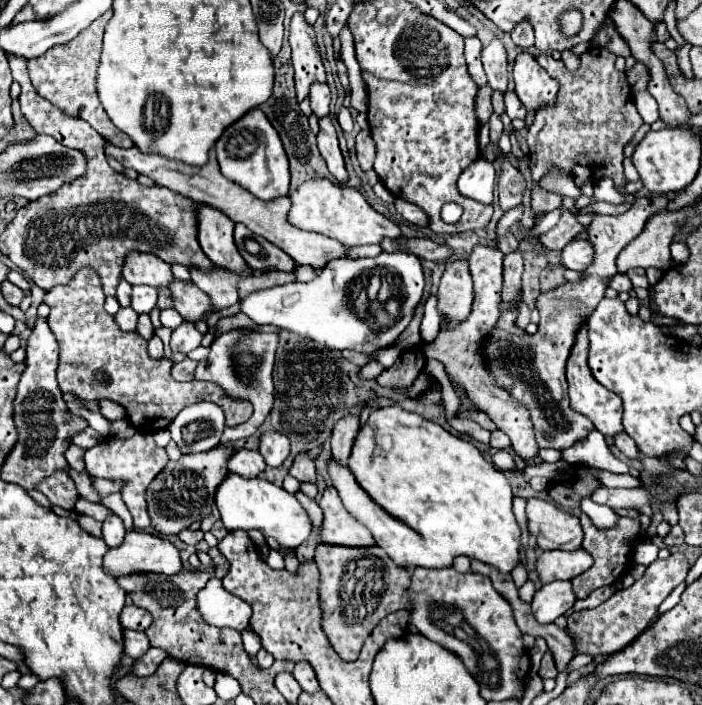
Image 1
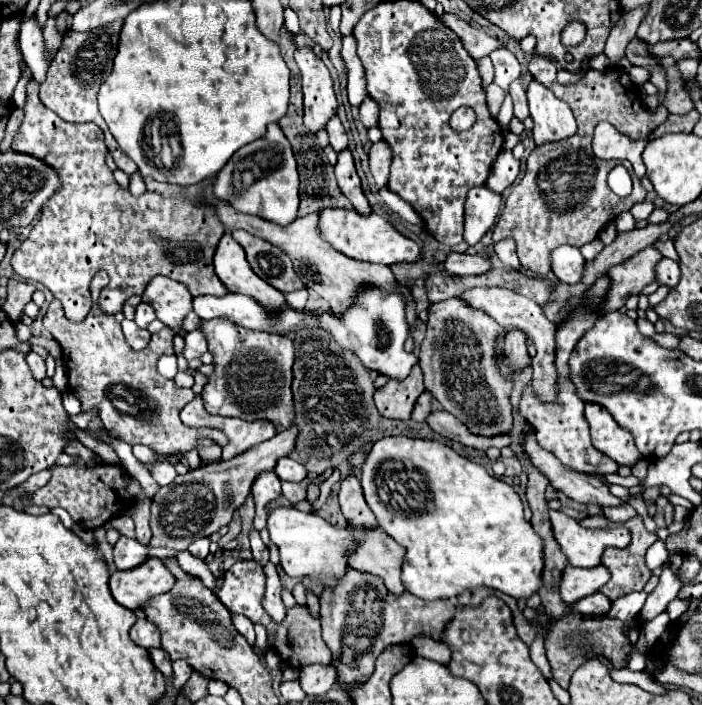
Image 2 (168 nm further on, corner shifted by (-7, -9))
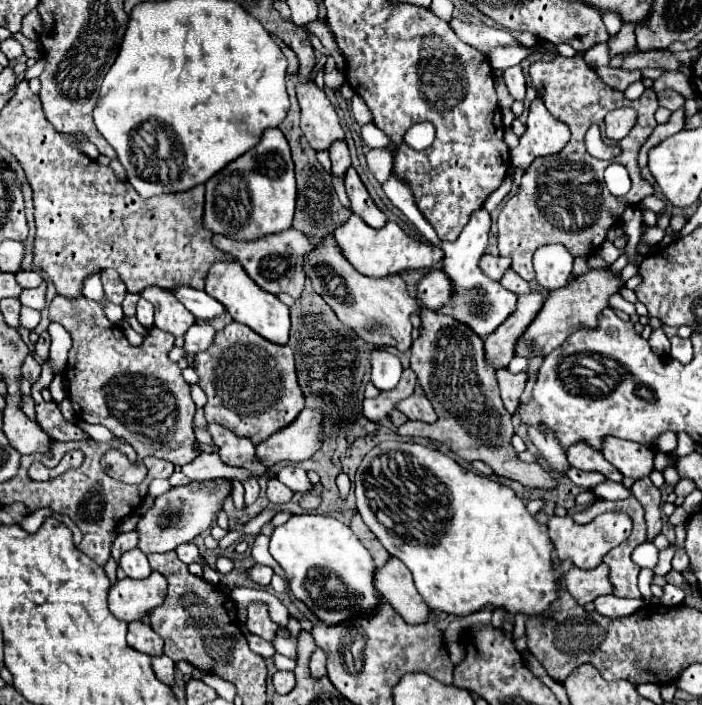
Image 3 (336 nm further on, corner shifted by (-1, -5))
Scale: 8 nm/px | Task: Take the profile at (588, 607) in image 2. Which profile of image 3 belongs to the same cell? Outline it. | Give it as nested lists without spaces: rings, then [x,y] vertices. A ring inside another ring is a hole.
[[[600,595],[594,601],[594,607],[600,615],[606,617],[624,617],[624,615],[632,615],[634,611],[638,611],[644,605],[642,599],[620,599],[616,595]]]

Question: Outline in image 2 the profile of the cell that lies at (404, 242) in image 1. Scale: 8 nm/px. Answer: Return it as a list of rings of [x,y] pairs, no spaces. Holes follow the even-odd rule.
[[[450,253],[446,259],[446,271],[456,273],[460,277],[464,275],[482,275],[492,271],[492,263],[488,257],[482,255],[468,255],[468,253]]]

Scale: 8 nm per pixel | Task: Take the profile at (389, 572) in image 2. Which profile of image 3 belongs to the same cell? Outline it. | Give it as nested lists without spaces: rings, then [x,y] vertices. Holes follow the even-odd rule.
[[[390,555],[390,559],[382,567],[376,567],[374,587],[404,619],[408,619],[408,623],[426,619],[426,611],[430,609],[418,595],[410,571],[398,557]]]

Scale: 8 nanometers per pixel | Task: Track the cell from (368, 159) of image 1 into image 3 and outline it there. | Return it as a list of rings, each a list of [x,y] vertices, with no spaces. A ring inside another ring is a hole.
[[[370,149],[366,155],[368,169],[378,183],[384,183],[392,173],[392,153],[390,149]]]

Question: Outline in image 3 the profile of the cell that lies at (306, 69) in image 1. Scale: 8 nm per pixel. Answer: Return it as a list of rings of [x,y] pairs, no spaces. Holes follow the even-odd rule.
[[[312,79],[298,83],[296,95],[300,103],[300,127],[312,149],[328,149],[334,139],[344,139],[334,105]]]

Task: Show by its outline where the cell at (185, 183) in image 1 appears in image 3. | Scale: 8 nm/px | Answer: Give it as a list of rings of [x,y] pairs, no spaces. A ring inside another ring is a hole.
[[[330,233],[322,239],[308,239],[314,249],[304,255],[304,275],[312,289],[332,307],[336,317],[370,345],[392,345],[400,351],[406,351],[412,345],[410,315],[418,313],[418,301],[408,295],[404,279],[400,275],[368,277],[358,273],[346,261],[334,235]]]

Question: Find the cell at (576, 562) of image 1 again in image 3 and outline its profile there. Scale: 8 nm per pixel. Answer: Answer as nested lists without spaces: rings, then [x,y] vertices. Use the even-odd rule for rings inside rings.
[[[600,563],[594,569],[588,569],[588,571],[570,567],[564,575],[564,583],[566,583],[568,593],[576,599],[578,605],[592,603],[598,595],[612,593],[610,581],[608,581],[608,567],[604,563]]]

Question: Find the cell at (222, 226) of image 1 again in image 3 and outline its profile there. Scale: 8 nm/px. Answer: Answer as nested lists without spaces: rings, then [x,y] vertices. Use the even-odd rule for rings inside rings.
[[[224,253],[224,259],[216,261],[210,267],[204,291],[208,295],[212,295],[214,299],[218,299],[222,305],[226,305],[226,309],[232,315],[234,321],[248,325],[250,329],[254,329],[264,339],[268,339],[272,343],[280,343],[280,345],[284,345],[288,341],[288,331],[290,331],[288,307],[276,295],[272,295],[272,293],[264,291],[262,287],[258,287],[234,255]]]

